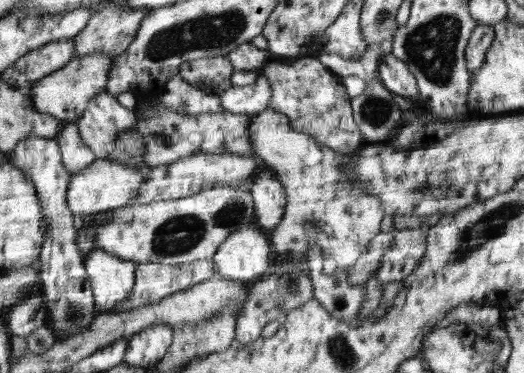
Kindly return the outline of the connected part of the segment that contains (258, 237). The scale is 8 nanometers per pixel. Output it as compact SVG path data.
M254 223L233 232L212 257L216 276L226 280L252 283L267 274L269 268L269 240Z

